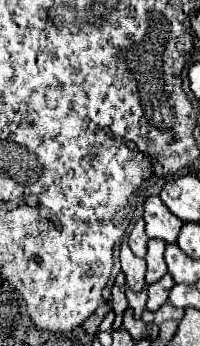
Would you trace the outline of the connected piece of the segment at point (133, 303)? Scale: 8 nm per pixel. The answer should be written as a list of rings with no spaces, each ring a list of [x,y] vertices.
[[[125,289],[125,297],[127,297],[127,301],[129,301],[129,307],[135,311],[133,317],[135,317],[135,319],[141,319],[141,313],[143,313],[145,303],[147,303],[147,289],[143,289],[143,291],[139,291],[139,293],[135,293],[135,291],[131,291],[131,289]]]

